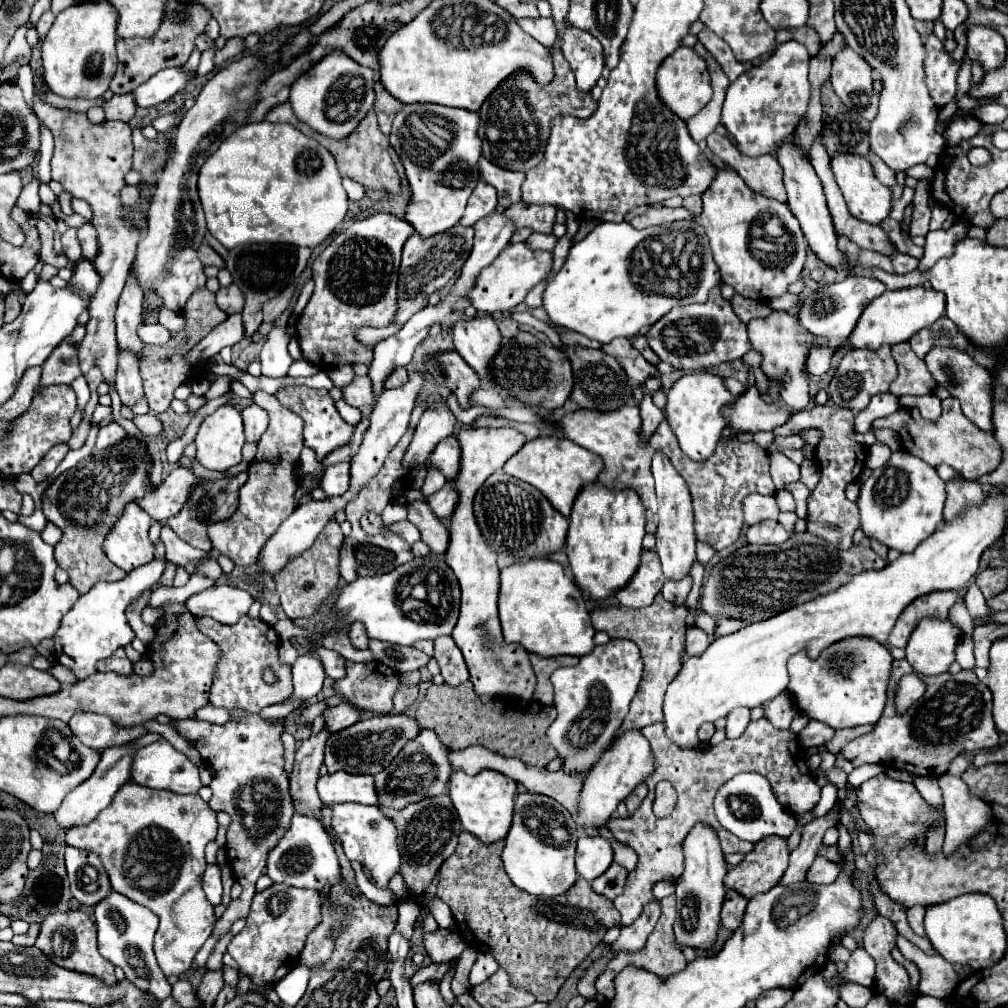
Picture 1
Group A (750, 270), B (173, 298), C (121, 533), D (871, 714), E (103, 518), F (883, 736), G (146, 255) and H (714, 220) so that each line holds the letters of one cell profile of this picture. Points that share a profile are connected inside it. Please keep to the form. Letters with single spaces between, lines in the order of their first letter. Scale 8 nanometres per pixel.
A H
B G
C
D
E
F

